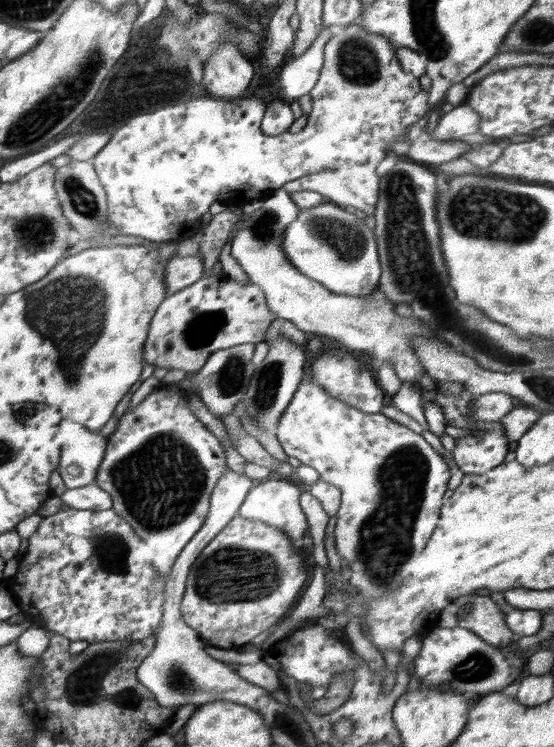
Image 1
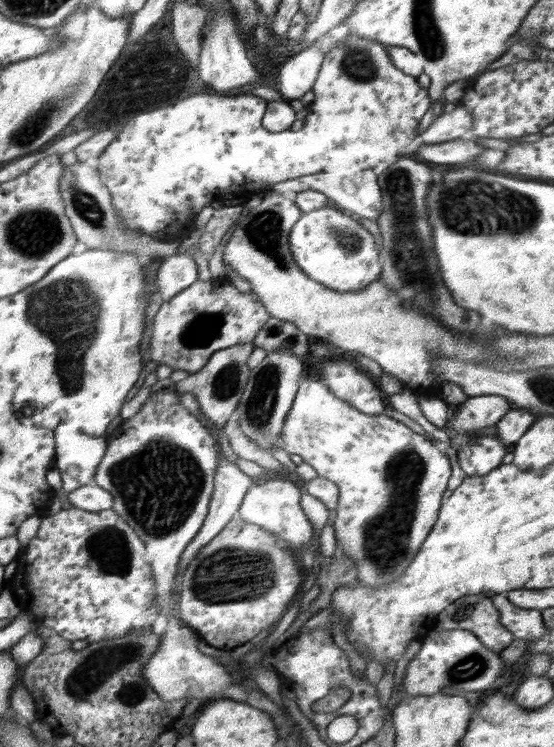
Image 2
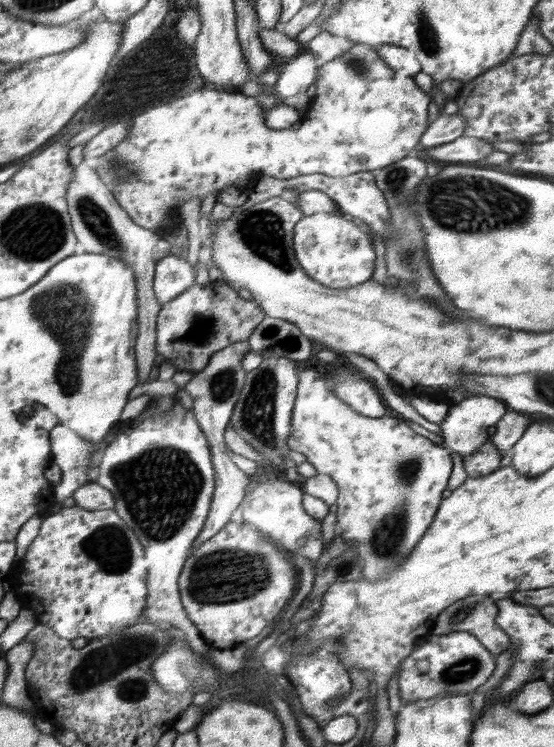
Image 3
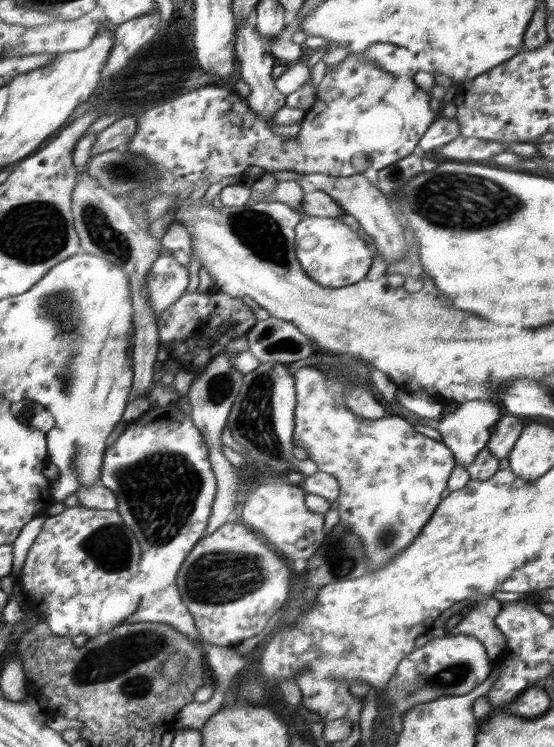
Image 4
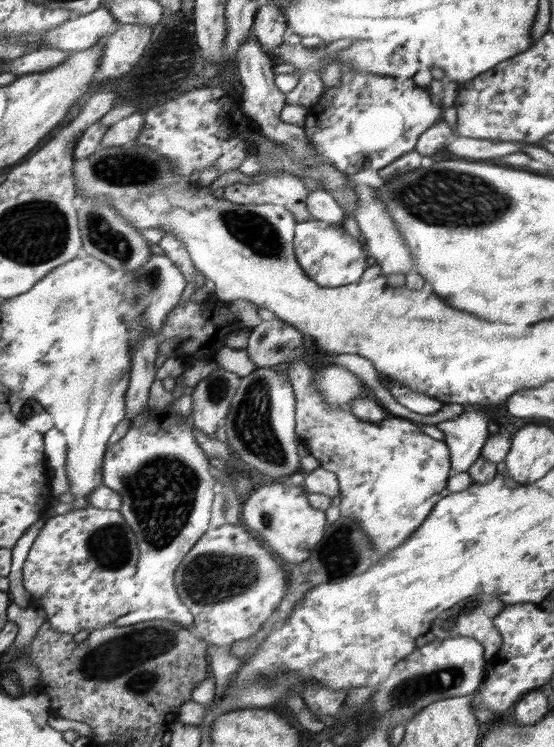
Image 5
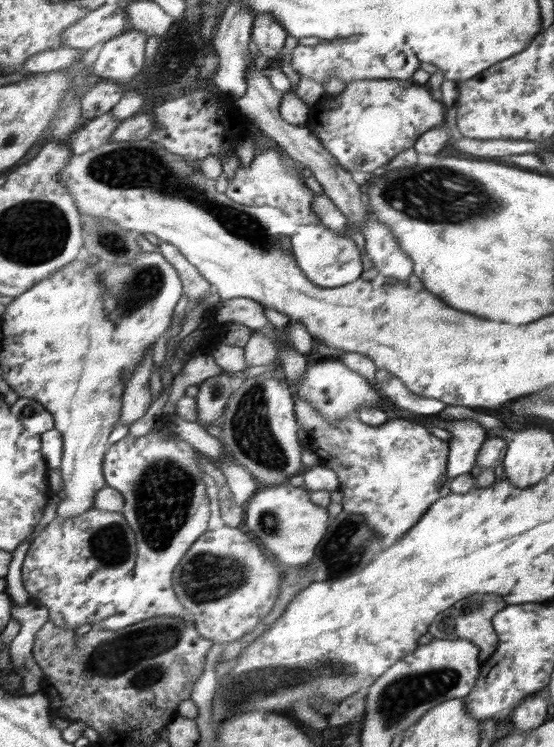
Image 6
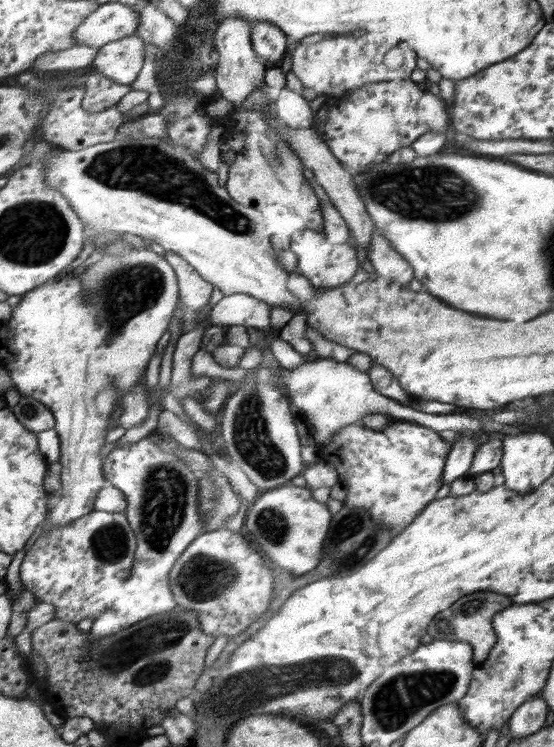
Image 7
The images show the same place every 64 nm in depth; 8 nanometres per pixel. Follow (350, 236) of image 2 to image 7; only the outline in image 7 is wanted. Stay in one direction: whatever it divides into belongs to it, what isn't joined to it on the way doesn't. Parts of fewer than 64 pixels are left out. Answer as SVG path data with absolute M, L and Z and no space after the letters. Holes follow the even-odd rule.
M323 228L319 231L304 229L292 236L292 252L298 256L298 272L304 275L313 287L339 287L354 278L358 272L358 258L354 243L330 244L326 242Z

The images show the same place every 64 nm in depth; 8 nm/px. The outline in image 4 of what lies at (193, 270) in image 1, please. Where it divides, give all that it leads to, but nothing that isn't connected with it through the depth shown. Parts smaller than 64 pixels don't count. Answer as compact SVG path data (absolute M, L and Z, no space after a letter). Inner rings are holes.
M160 255L151 265L146 275L146 286L150 306L157 320L168 306L172 306L183 295L189 281L188 269L172 255Z

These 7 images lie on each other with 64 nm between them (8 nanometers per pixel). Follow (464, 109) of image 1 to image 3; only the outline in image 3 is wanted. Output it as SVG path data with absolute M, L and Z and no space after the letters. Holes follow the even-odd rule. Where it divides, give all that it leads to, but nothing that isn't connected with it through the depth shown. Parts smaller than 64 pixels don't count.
M460 110L452 115L441 112L434 122L428 124L419 142L425 149L440 146L462 136L466 127Z

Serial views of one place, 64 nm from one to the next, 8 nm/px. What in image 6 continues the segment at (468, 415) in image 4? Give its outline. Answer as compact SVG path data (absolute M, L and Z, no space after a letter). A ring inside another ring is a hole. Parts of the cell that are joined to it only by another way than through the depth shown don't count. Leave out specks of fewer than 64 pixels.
M473 419L453 420L445 428L450 432L448 440L447 478L474 473L476 456L486 438L486 430Z

